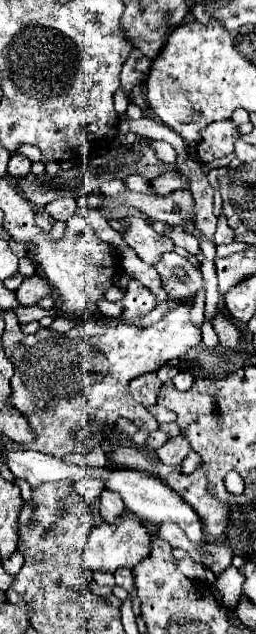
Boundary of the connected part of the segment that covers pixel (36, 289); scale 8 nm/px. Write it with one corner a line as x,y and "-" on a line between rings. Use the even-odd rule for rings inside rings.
32,276
32,278
24,278
22,286
16,290
16,298
20,304
24,306
34,306
36,302
40,302
42,298
50,296
52,288
50,284
42,278
42,276

